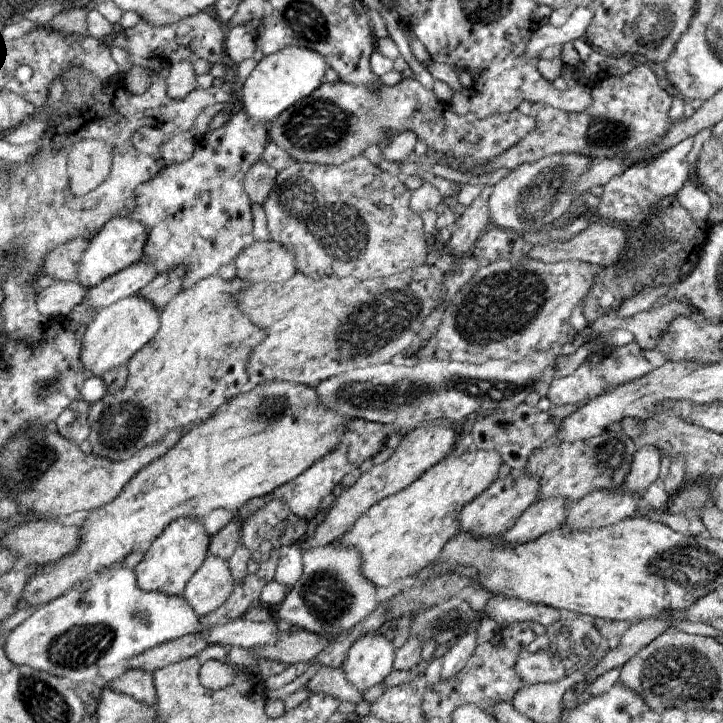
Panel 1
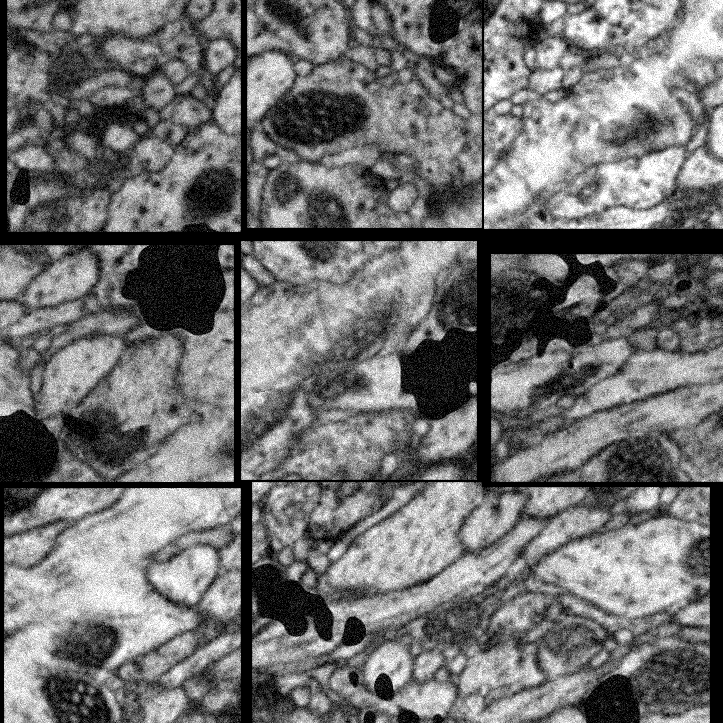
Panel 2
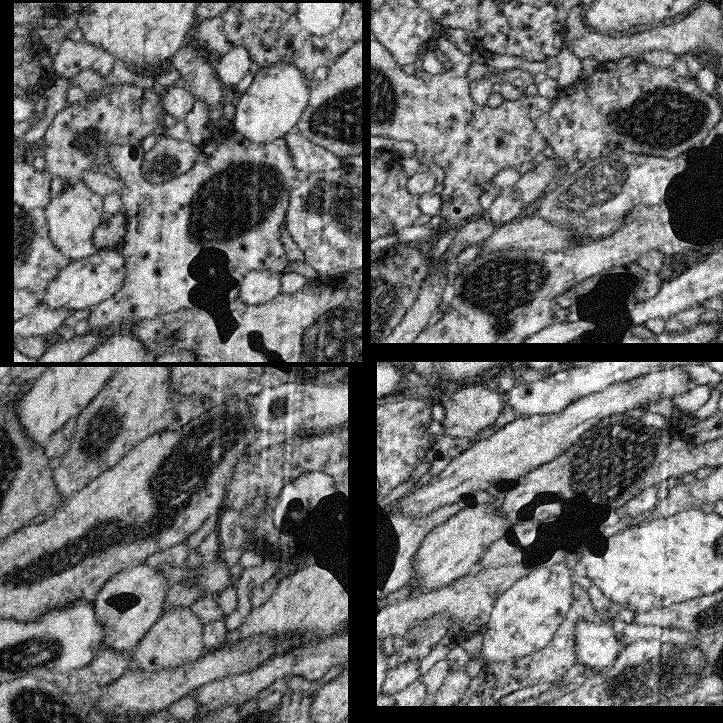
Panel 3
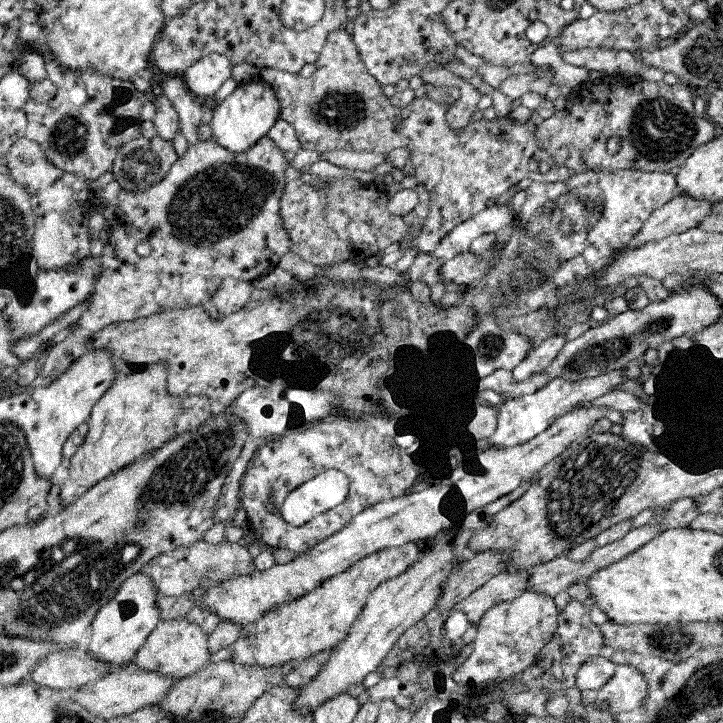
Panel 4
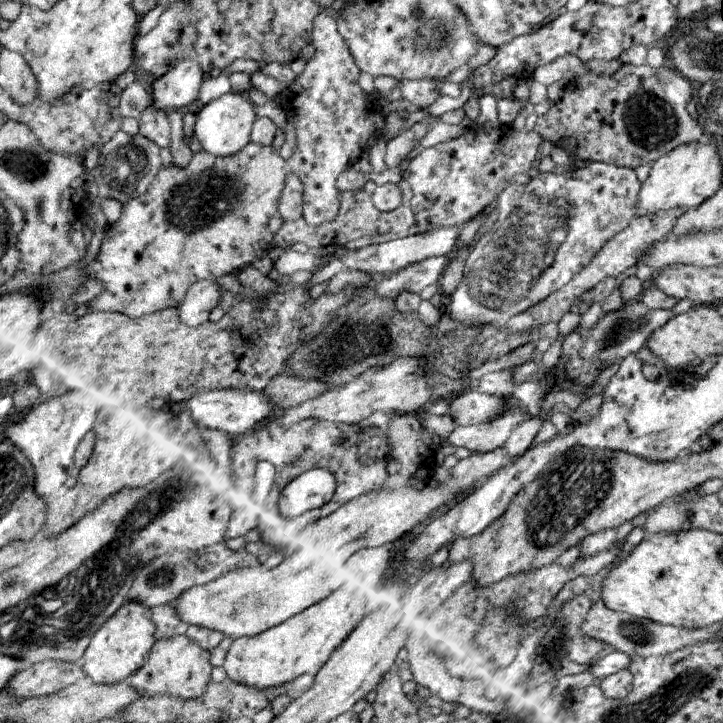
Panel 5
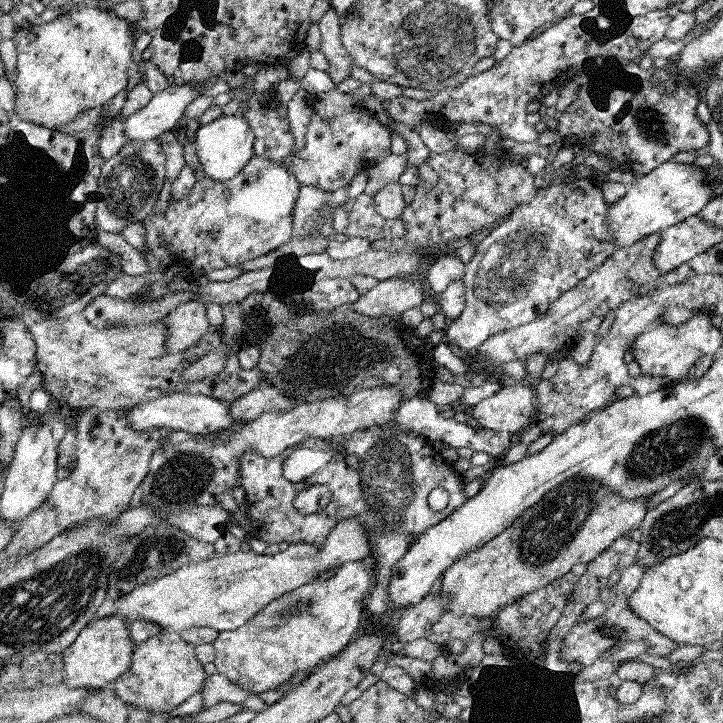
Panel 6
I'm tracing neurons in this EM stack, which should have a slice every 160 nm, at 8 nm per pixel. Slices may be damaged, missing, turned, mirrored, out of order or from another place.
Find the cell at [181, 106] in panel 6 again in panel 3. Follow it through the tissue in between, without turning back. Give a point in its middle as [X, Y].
[233, 68]

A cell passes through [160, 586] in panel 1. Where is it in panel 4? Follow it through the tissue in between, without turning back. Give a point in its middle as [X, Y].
[121, 630]

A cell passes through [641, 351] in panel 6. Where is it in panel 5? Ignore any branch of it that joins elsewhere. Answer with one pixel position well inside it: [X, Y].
[701, 333]

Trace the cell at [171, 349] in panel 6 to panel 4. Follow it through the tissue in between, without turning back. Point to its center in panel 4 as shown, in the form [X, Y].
[215, 224]

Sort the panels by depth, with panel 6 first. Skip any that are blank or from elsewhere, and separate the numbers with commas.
6, 5, 4, 3, 2, 1

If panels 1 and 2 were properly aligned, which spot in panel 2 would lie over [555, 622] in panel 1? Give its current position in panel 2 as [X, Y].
[561, 615]

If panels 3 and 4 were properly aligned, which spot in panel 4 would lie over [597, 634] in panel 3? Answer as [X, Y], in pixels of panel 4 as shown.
[582, 652]

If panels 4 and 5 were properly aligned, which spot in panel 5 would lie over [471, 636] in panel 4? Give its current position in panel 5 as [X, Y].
[460, 633]

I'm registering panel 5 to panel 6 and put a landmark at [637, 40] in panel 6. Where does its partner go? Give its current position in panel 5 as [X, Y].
[628, 34]

